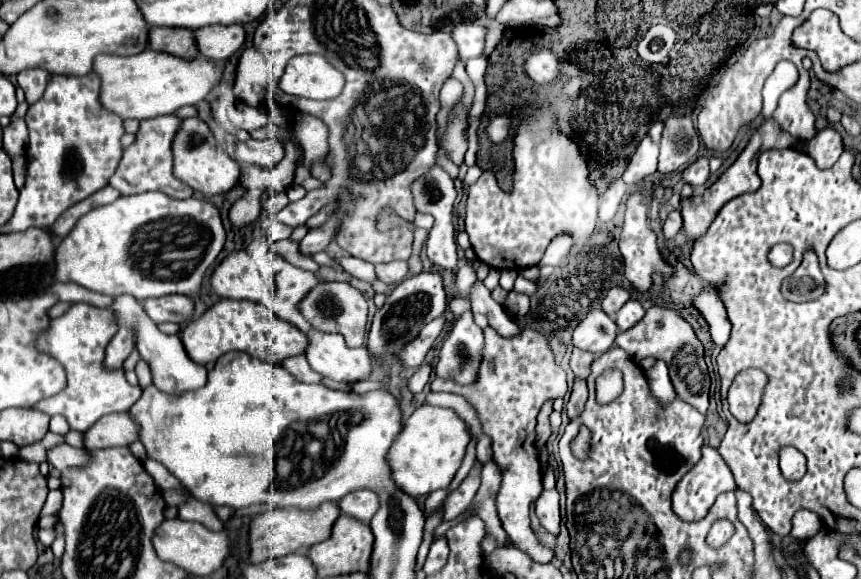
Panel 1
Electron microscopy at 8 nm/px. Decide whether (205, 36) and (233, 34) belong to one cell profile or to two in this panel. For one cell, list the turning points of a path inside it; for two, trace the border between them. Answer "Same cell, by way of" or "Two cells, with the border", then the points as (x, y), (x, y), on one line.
Same cell, by way of (219, 39)

